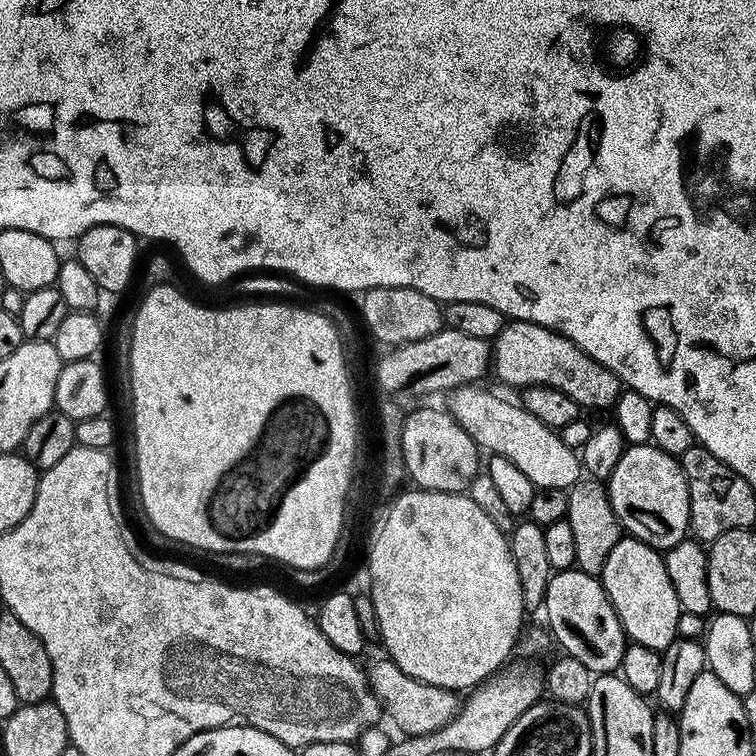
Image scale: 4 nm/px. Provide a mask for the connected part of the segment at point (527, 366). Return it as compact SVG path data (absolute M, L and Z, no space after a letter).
M512 320L505 323L491 345L491 371L504 384L515 390L529 388L531 384L554 386L562 394L570 394L581 409L608 408L615 405L620 397L622 385L620 379L598 362L590 358L573 342L560 333L544 328L541 324L531 324L525 320Z

